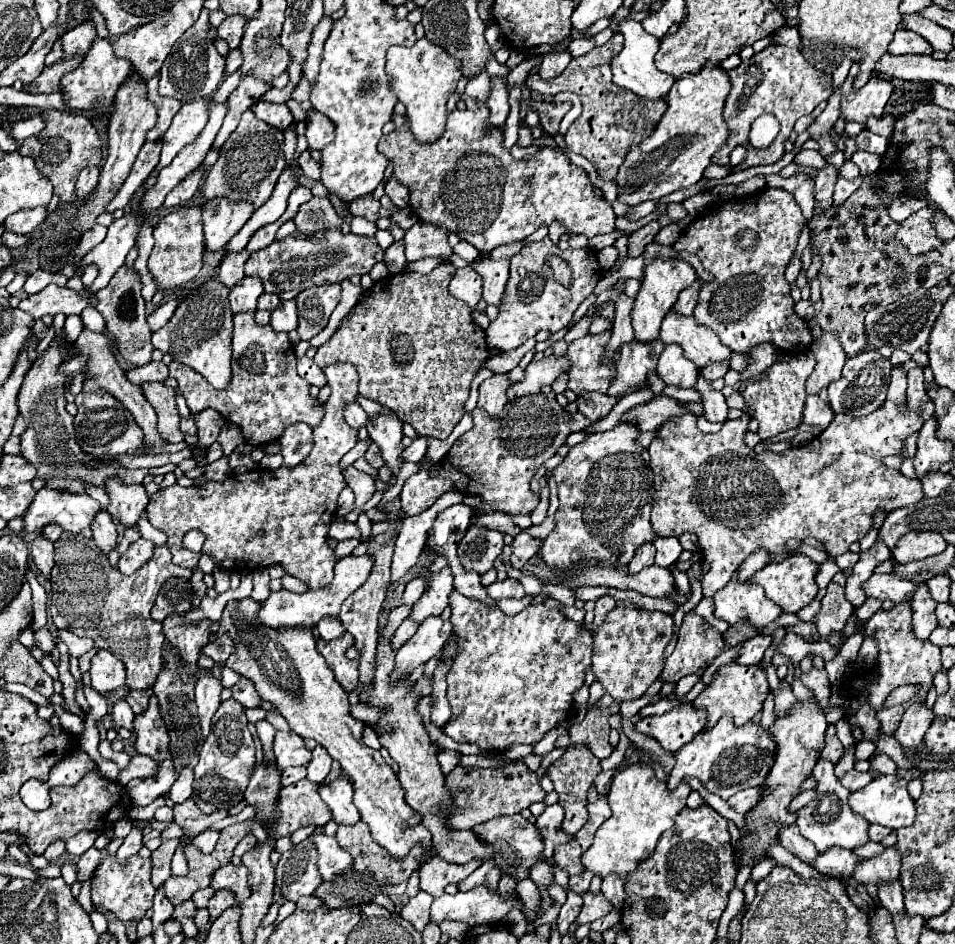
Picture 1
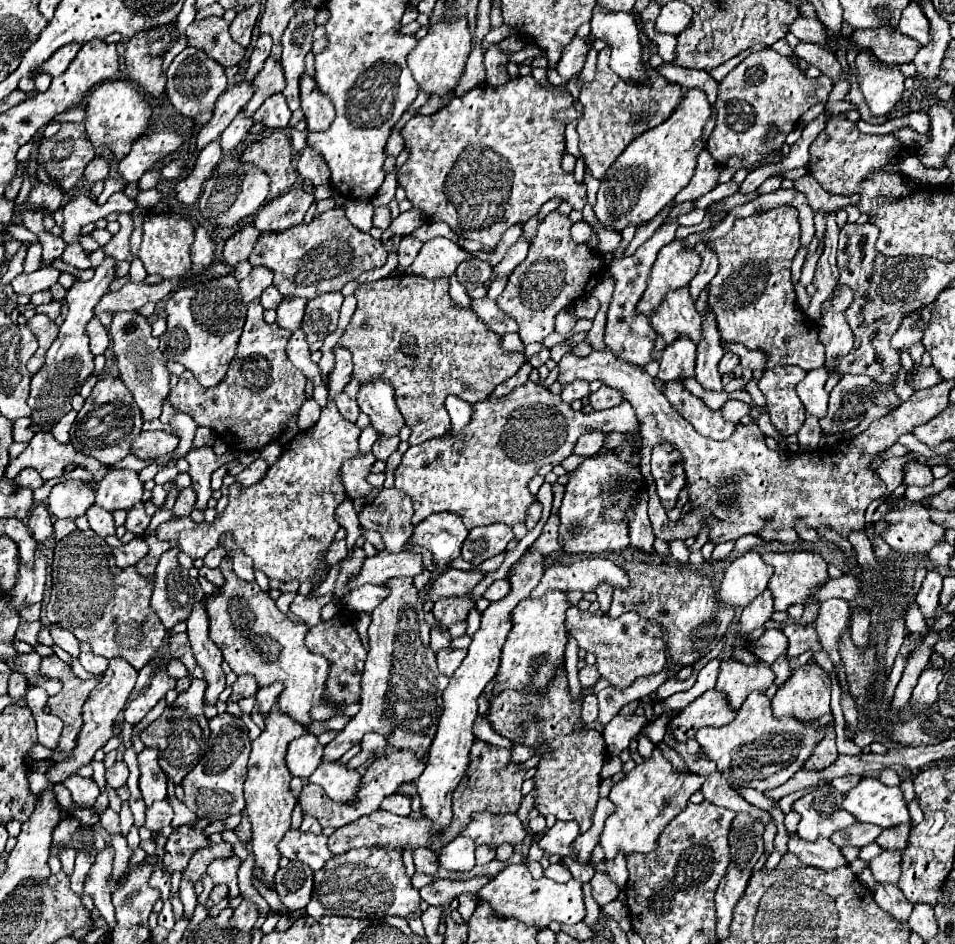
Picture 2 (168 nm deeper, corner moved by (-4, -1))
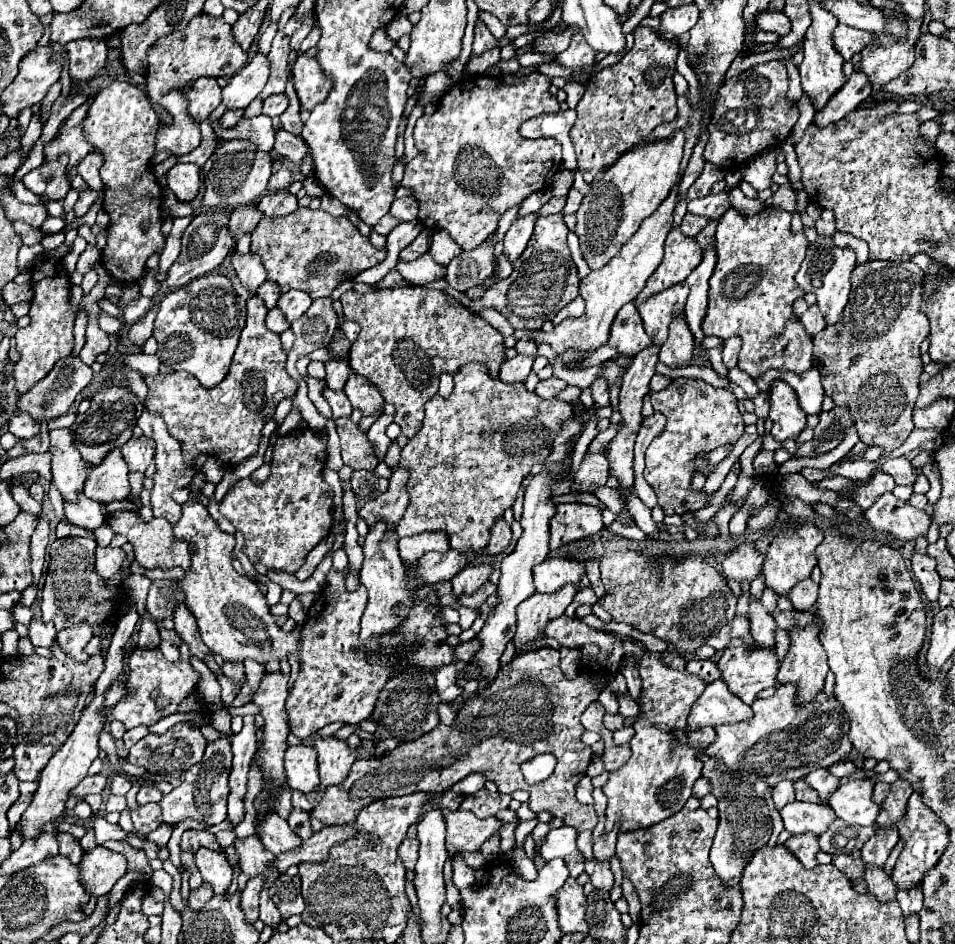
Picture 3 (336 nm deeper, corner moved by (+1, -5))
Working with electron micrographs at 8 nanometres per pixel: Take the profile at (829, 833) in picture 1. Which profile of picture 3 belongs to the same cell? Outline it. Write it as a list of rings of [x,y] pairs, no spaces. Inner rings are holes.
[[[793,801],[787,803],[781,811],[785,829],[789,833],[805,833],[811,831],[815,835],[825,833],[829,823],[835,819],[835,813],[829,805],[817,805],[817,803],[803,803],[803,801]]]

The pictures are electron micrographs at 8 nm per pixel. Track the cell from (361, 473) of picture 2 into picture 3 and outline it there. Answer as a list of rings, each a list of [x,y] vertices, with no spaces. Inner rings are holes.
[[[351,417],[335,419],[335,429],[341,439],[343,463],[349,465],[351,469],[373,471],[379,461],[377,461],[373,443],[365,437],[365,431],[361,431],[359,425],[351,421]]]

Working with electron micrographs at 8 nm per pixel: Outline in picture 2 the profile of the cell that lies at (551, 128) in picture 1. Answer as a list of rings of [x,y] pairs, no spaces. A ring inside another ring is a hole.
[[[532,75],[512,79],[498,89],[482,83],[462,97],[452,97],[452,101],[434,115],[414,115],[406,127],[402,127],[400,135],[404,137],[404,147],[410,155],[400,167],[398,183],[404,187],[408,201],[412,201],[428,221],[444,221],[458,237],[476,239],[484,249],[494,249],[512,225],[524,225],[554,197],[570,203],[572,209],[582,211],[588,203],[586,185],[578,183],[574,173],[562,169],[566,125],[564,121],[554,119],[554,115],[568,109],[572,101],[568,91],[542,89]]]

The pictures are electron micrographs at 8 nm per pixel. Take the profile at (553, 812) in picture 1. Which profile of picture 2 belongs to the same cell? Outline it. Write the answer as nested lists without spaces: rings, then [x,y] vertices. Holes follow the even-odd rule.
[[[556,821],[554,827],[550,827],[546,831],[546,835],[540,839],[540,847],[548,853],[548,855],[558,855],[558,857],[574,857],[574,853],[570,851],[570,843],[580,835],[578,831],[578,823],[576,821]]]

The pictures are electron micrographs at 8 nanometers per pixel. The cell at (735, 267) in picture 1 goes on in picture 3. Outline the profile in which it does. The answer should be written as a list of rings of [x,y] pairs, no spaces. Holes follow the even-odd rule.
[[[731,207],[719,219],[715,237],[717,267],[711,277],[709,307],[701,329],[705,329],[705,335],[715,335],[723,341],[733,335],[741,337],[743,349],[739,353],[739,369],[751,377],[757,377],[769,369],[803,373],[813,367],[813,341],[805,333],[805,327],[801,325],[799,317],[795,317],[793,313],[795,299],[805,297],[805,291],[795,283],[795,273],[799,271],[801,261],[805,259],[807,245],[809,241],[803,233],[791,231],[791,213],[777,207],[765,207],[753,217],[741,215],[737,209]]]

